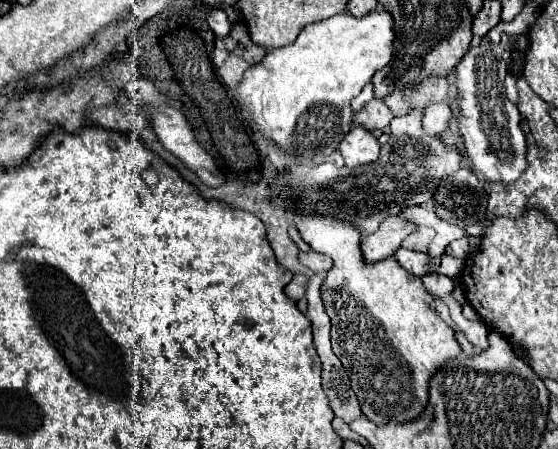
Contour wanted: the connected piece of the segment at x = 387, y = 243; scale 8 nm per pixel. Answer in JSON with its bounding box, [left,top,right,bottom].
[360,216,416,264]

